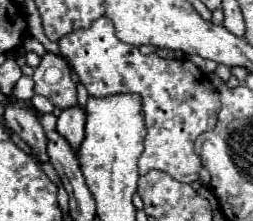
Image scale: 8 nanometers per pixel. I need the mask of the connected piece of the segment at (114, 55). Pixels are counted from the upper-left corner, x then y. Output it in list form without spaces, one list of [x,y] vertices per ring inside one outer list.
[[[108,17],[96,19],[88,29],[76,29],[68,35],[58,39],[60,55],[70,63],[72,71],[80,77],[80,83],[86,87],[88,95],[92,97],[110,97],[120,93],[136,93],[142,97],[142,113],[146,117],[146,137],[144,137],[144,151],[140,155],[140,173],[146,175],[150,169],[158,169],[168,173],[180,183],[194,183],[198,181],[198,171],[202,163],[194,153],[194,141],[200,133],[214,129],[216,115],[220,111],[218,93],[212,83],[198,71],[198,67],[188,59],[162,59],[154,55],[142,55],[136,47],[122,43],[114,35],[114,25]]]

